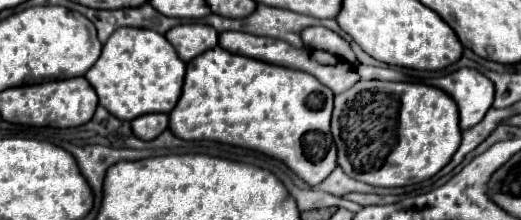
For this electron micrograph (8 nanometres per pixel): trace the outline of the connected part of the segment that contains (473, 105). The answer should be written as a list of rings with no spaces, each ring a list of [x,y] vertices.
[[[462,67],[450,75],[436,77],[436,87],[446,91],[460,109],[460,129],[482,121],[494,99],[494,85],[476,69]]]

